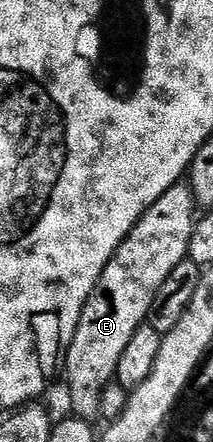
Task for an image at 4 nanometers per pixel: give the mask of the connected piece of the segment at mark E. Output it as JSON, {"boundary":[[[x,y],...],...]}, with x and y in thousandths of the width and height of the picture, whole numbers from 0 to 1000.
{"boundary":[[[840,414],[817,419],[746,450],[723,466],[685,477],[676,489],[648,498],[638,514],[620,514],[620,523],[592,534],[563,550],[563,559],[526,577],[526,586],[488,604],[488,613],[469,622],[469,631],[451,640],[451,649],[432,658],[432,667],[413,676],[413,686],[385,699],[385,710],[366,724],[366,738],[357,740],[352,765],[338,767],[329,787],[305,796],[300,805],[300,839],[310,830],[310,880],[329,887],[329,907],[347,914],[343,930],[371,946],[390,948],[437,948],[460,934],[460,923],[479,916],[479,887],[498,880],[498,869],[531,864],[540,860],[545,846],[554,842],[554,824],[563,821],[563,808],[582,803],[582,790],[620,776],[620,762],[638,758],[638,749],[662,735],[690,733],[695,719],[685,717],[704,708],[704,697],[723,690],[723,679],[742,672],[742,661],[779,645],[779,633],[831,613],[854,600],[854,588],[869,593],[887,575],[892,543],[901,541],[911,525],[920,520],[920,495],[911,505],[911,473],[920,475],[920,457],[906,437],[892,432],[887,416]]]}

